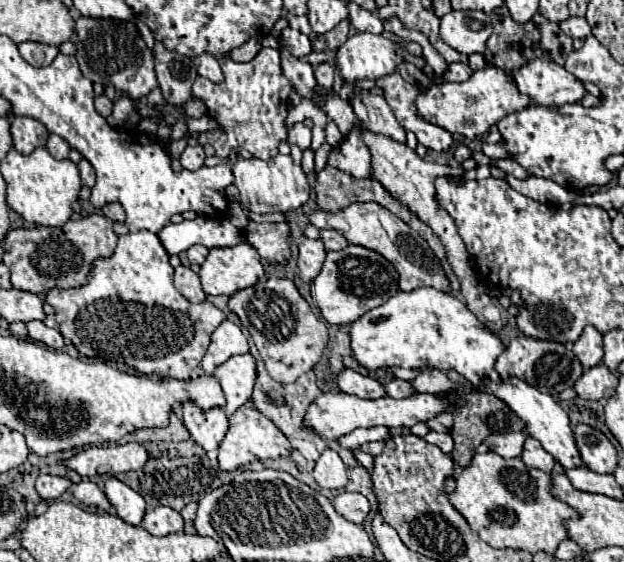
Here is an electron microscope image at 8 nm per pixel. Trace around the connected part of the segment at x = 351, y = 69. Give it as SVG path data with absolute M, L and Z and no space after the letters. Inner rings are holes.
M358 32L338 48L336 56L336 72L340 74L342 80L354 82L354 80L364 80L364 78L382 78L388 74L394 74L398 66L404 62L404 56L400 54L402 46L394 40L384 38L382 34L370 34L370 32Z

